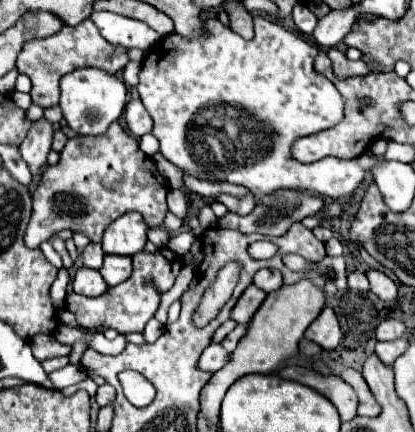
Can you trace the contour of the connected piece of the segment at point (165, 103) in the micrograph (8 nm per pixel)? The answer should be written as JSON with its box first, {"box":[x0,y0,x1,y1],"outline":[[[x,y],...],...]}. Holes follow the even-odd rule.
{"box":[138,16,378,198],"outline":[[[254,16],[252,40],[244,40],[228,26],[224,26],[218,18],[204,20],[200,34],[194,38],[170,34],[166,36],[166,44],[162,38],[146,52],[138,76],[140,78],[138,94],[154,120],[152,134],[160,142],[160,154],[166,160],[170,160],[174,166],[178,166],[182,172],[198,180],[242,184],[250,188],[254,194],[272,194],[276,190],[300,190],[324,198],[350,196],[362,184],[366,174],[370,174],[372,168],[378,164],[378,158],[363,154],[350,160],[326,157],[316,164],[300,164],[298,160],[292,158],[290,151],[297,139],[320,132],[322,128],[332,128],[344,118],[344,96],[324,74],[316,72],[314,68],[316,54],[318,54],[318,46],[308,44],[294,32],[284,30],[278,22],[272,22],[264,16]],[[222,102],[224,102],[224,116],[238,118],[238,124],[244,125],[248,131],[262,132],[262,136],[265,132],[272,136],[272,146],[266,154],[261,155],[260,158],[248,156],[243,162],[234,162],[224,156],[218,158],[216,154],[212,154],[210,144],[206,144],[204,140],[196,140],[196,130],[190,130],[192,116],[196,116],[200,108],[216,106]]]}

